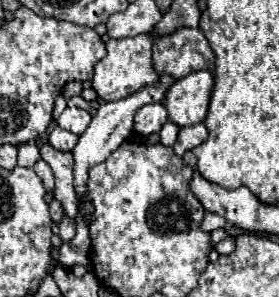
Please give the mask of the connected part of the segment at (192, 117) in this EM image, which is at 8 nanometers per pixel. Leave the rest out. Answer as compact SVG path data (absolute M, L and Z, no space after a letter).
M196 71L182 79L176 79L176 83L166 91L164 101L170 121L178 127L202 123L208 113L212 87L214 75L210 71Z

